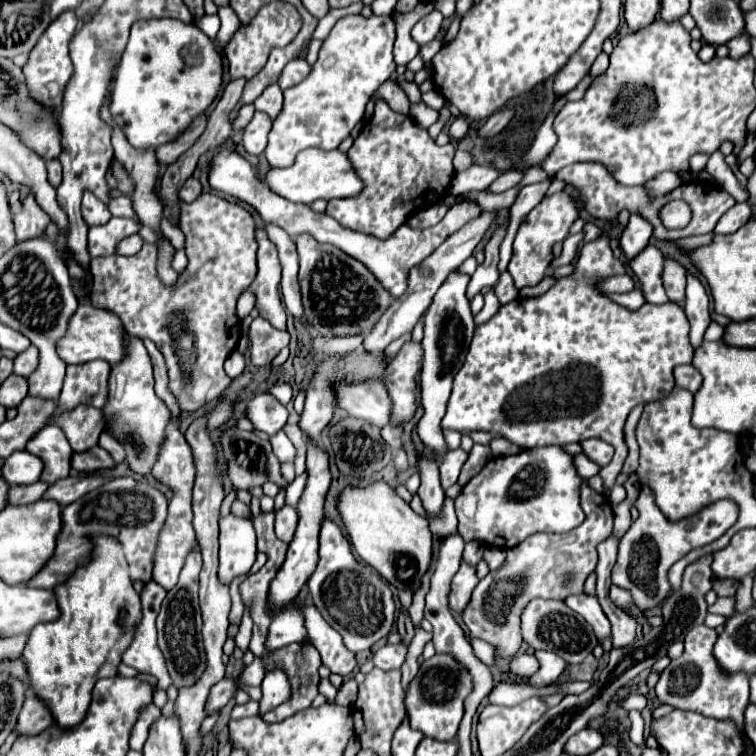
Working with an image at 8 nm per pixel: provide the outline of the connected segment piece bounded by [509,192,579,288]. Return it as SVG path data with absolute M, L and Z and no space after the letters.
M565 192L545 196L527 214L527 218L519 226L517 238L513 242L513 258L509 262L509 274L513 276L517 288L535 286L535 284L539 284L539 280L543 280L543 276L547 274L547 268L553 260L553 244L567 238L569 226L577 220L577 216L579 216L579 210L575 206L575 200Z

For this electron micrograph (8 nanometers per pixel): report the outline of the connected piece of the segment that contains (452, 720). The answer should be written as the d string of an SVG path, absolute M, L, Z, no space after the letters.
M433 656L419 666L417 676L407 686L405 708L409 716L411 728L423 732L435 740L453 740L463 718L463 700L471 690L471 680L467 680L467 672L451 660L451 656Z

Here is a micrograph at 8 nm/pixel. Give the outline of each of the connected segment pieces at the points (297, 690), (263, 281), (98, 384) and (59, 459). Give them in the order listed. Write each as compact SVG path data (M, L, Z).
M309 642L289 644L287 648L281 648L279 652L273 652L267 660L269 670L275 666L281 666L287 672L289 684L291 684L291 698L277 708L263 714L263 720L267 722L279 722L283 718L289 718L297 714L299 710L305 710L315 700L319 674L317 668L321 666L319 652L311 648Z
M259 228L257 230L257 242L259 242L259 252L257 252L257 278L255 278L255 286L251 286L251 290L257 294L257 308L259 314L269 320L275 328L283 330L285 328L285 308L281 306L281 298L279 298L279 280L281 280L281 266L279 266L279 258L277 258L277 248L275 244L271 244L271 240L267 238L265 230Z
M103 360L67 366L59 410L71 410L79 404L105 406L109 400L109 374L111 366Z
M59 426L43 428L37 436L33 436L27 442L27 450L43 458L45 462L45 470L41 476L43 482L57 482L59 478L67 478L71 470L69 460L71 460L73 450Z

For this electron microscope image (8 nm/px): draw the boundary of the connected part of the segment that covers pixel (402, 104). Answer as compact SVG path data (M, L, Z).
M395 80L383 82L379 86L379 90L371 96L371 100L367 102L367 108L365 108L365 120L371 118L373 106L375 106L377 100L385 100L389 104L389 108L393 108L399 114L407 114L409 112L409 98L407 98L407 94L403 92L403 88Z

